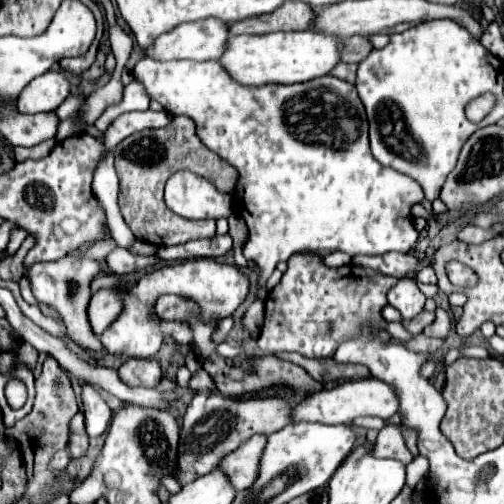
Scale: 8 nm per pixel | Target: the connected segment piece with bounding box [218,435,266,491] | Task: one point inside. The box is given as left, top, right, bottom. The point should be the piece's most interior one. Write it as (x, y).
(240, 466)

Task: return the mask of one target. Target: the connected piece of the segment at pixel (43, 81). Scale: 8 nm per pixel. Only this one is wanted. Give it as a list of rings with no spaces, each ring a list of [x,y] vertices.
[[[50,69],[30,81],[18,95],[20,113],[54,111],[71,94],[71,84],[60,69]]]

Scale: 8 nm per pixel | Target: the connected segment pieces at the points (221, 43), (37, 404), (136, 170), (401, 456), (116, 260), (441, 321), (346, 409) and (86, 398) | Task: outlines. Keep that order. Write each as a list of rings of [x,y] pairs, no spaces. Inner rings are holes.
[[[204,19],[194,23],[182,23],[172,31],[160,35],[144,51],[144,57],[156,59],[156,61],[218,59],[224,53],[226,39],[228,39],[228,29],[224,21]]]
[[[46,353],[46,361],[42,365],[42,375],[36,379],[36,397],[32,411],[18,421],[18,425],[10,427],[6,431],[6,437],[14,437],[18,441],[26,471],[28,471],[28,491],[26,497],[34,503],[40,503],[44,495],[32,497],[32,489],[42,493],[42,473],[48,473],[48,461],[50,457],[62,449],[62,439],[68,439],[68,423],[78,413],[78,403],[70,385],[70,377],[64,369],[60,369],[58,361]]]
[[[172,117],[172,121],[162,129],[144,129],[126,137],[114,149],[114,167],[120,179],[120,211],[126,225],[132,229],[134,237],[158,247],[180,245],[194,239],[210,239],[216,233],[215,220],[186,219],[172,213],[164,203],[166,179],[176,171],[192,171],[202,175],[216,185],[220,193],[234,189],[238,173],[236,169],[222,161],[214,151],[206,149],[196,137],[196,125],[190,117]]]
[[[384,425],[384,451],[372,451],[374,457],[392,457],[396,461],[404,461],[408,465],[412,461],[410,451],[404,445],[404,439],[396,439],[396,425]]]
[[[116,247],[112,253],[106,255],[106,267],[112,273],[130,273],[130,271],[138,271],[138,269],[147,269],[158,261],[158,257],[132,257],[132,253],[128,249]]]
[[[436,309],[436,319],[434,319],[434,323],[430,323],[430,325],[424,329],[424,335],[446,339],[448,333],[450,333],[450,327],[452,327],[450,315],[448,315],[444,309]]]
[[[366,377],[366,379],[346,381],[344,385],[338,385],[334,389],[324,389],[324,391],[308,395],[306,399],[294,403],[290,411],[290,419],[292,423],[314,421],[314,423],[338,425],[338,423],[350,423],[352,419],[364,417],[364,415],[372,415],[372,417],[380,417],[388,421],[396,411],[398,411],[398,399],[394,395],[394,389],[376,377]]]
[[[90,385],[82,387],[82,411],[86,417],[86,431],[90,437],[98,437],[104,433],[104,429],[110,423],[112,411],[106,405],[106,401],[98,395],[98,391],[94,391]]]

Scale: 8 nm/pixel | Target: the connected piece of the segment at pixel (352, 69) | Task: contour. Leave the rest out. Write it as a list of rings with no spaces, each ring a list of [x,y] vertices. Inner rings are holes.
[[[338,63],[338,65],[330,71],[330,75],[338,77],[338,79],[344,79],[344,81],[348,81],[348,83],[354,83],[356,69],[358,69],[356,63]]]

